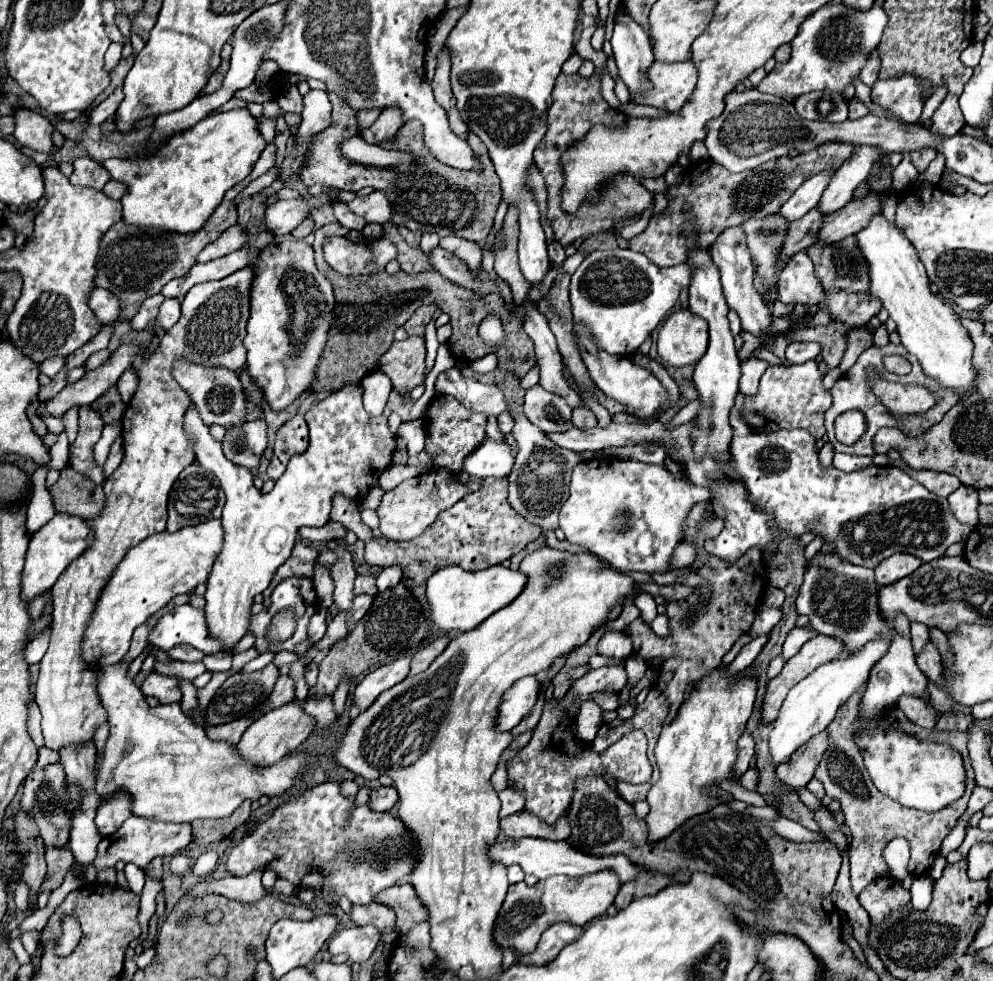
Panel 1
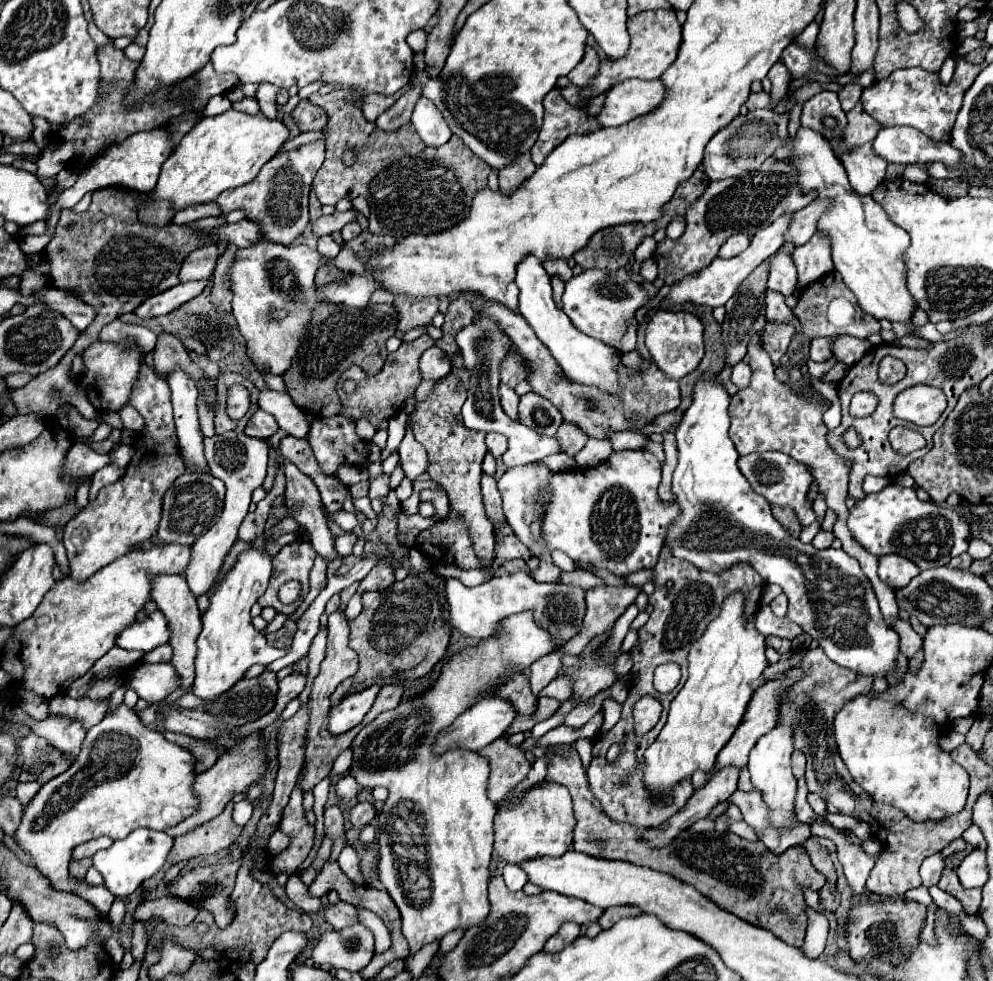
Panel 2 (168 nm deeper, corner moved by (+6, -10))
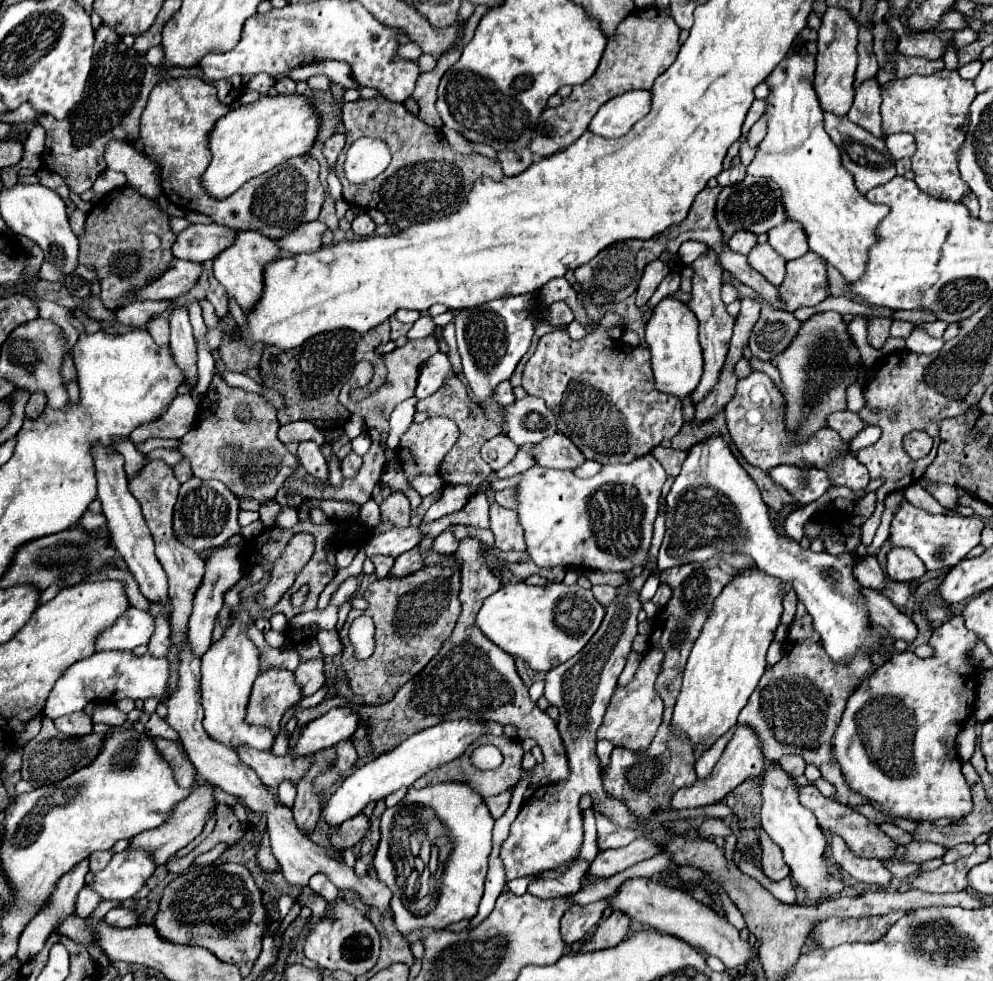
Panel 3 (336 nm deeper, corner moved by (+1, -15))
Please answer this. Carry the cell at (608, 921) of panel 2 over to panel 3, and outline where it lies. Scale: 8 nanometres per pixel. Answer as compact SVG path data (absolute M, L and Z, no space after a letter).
M614 911L608 919L604 919L598 929L594 931L592 939L588 943L584 943L580 947L580 951L598 951L598 949L610 949L610 947L616 947L624 935L628 933L628 927L630 927L630 917L620 913L620 911Z

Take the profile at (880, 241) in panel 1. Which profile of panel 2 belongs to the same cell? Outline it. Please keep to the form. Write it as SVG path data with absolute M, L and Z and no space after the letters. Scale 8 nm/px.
M799 128L795 140L787 140L785 144L793 144L791 162L801 172L799 184L803 192L817 190L819 198L833 200L833 208L823 214L817 228L821 234L831 238L835 270L857 296L859 308L877 320L885 318L889 322L905 324L907 334L917 336L917 326L913 324L917 304L907 288L905 250L909 246L909 236L905 230L891 224L885 210L871 196L861 196L851 188L845 168L819 132Z

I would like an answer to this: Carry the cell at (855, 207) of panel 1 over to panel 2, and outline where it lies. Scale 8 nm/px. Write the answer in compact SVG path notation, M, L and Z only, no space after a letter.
M815 234L807 244L797 246L795 254L791 256L797 272L799 272L799 288L807 286L807 282L821 278L823 274L833 270L831 262L831 240L823 234Z

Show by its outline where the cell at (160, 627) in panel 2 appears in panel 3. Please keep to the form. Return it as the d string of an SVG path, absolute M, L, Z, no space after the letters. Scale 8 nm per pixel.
M128 607L112 627L96 637L96 651L132 651L138 645L148 645L154 631L154 619L140 609Z

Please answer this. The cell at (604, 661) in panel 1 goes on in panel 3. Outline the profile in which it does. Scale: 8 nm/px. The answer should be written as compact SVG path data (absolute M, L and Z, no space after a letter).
M514 583L500 587L484 601L476 625L506 653L522 657L534 671L546 673L582 651L598 631L602 617L604 607L594 599L590 589L582 589L580 585L568 587L564 583L548 583L544 587L532 587Z

